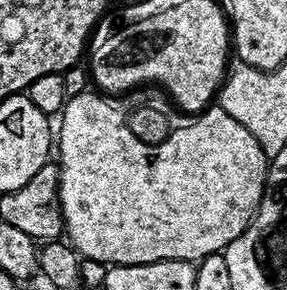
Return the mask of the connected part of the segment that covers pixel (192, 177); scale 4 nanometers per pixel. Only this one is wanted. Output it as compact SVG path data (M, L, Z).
M85 91L67 98L64 108L59 114L60 129L58 125L58 153L60 149L60 210L64 216L64 233L70 242L72 249L81 258L89 257L92 261L101 261L101 266L111 267L114 265L145 265L146 263L158 263L159 261L190 261L198 263L202 258L209 257L212 253L223 253L242 231L252 221L260 199L264 195L264 180L268 178L268 166L270 164L269 154L262 151L258 139L238 123L238 119L230 119L226 111L219 107L209 107L199 114L195 119L189 120L173 131L169 137L157 145L147 145L138 139L130 131L125 114L119 113L108 101L107 96L96 91Z

